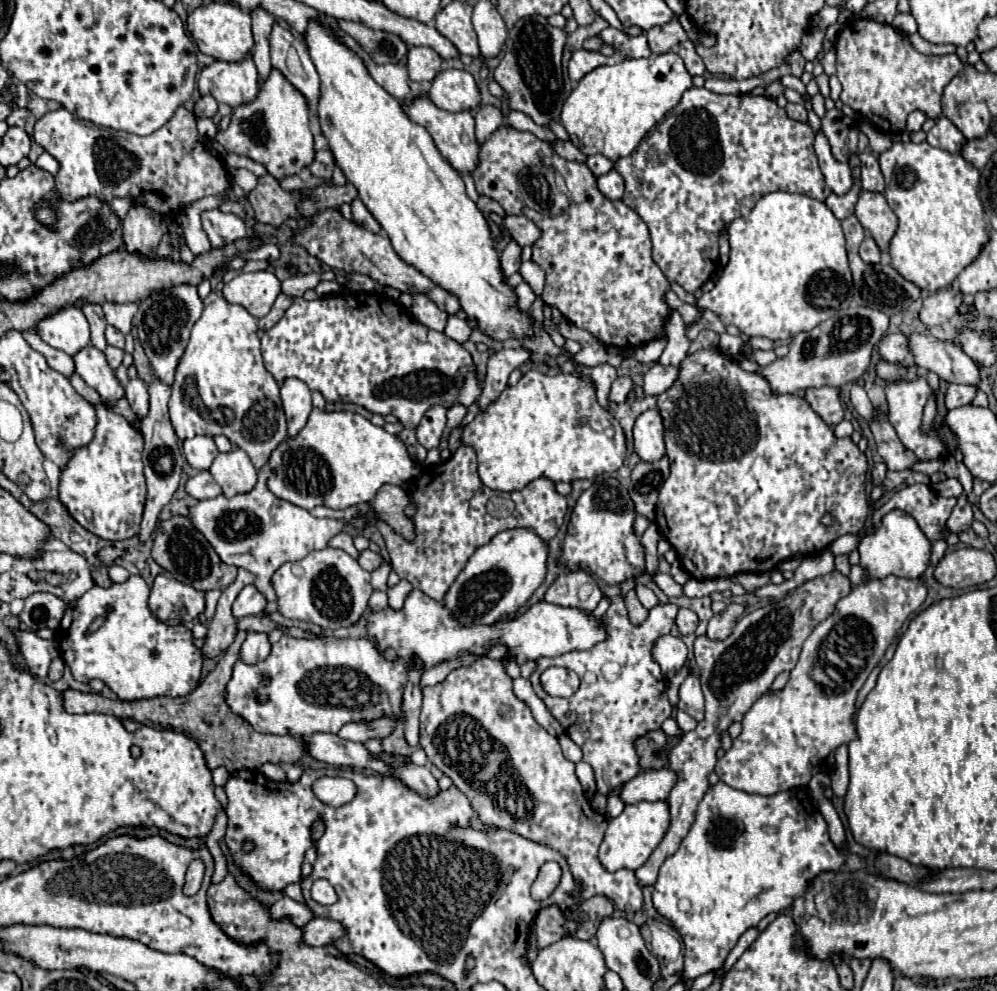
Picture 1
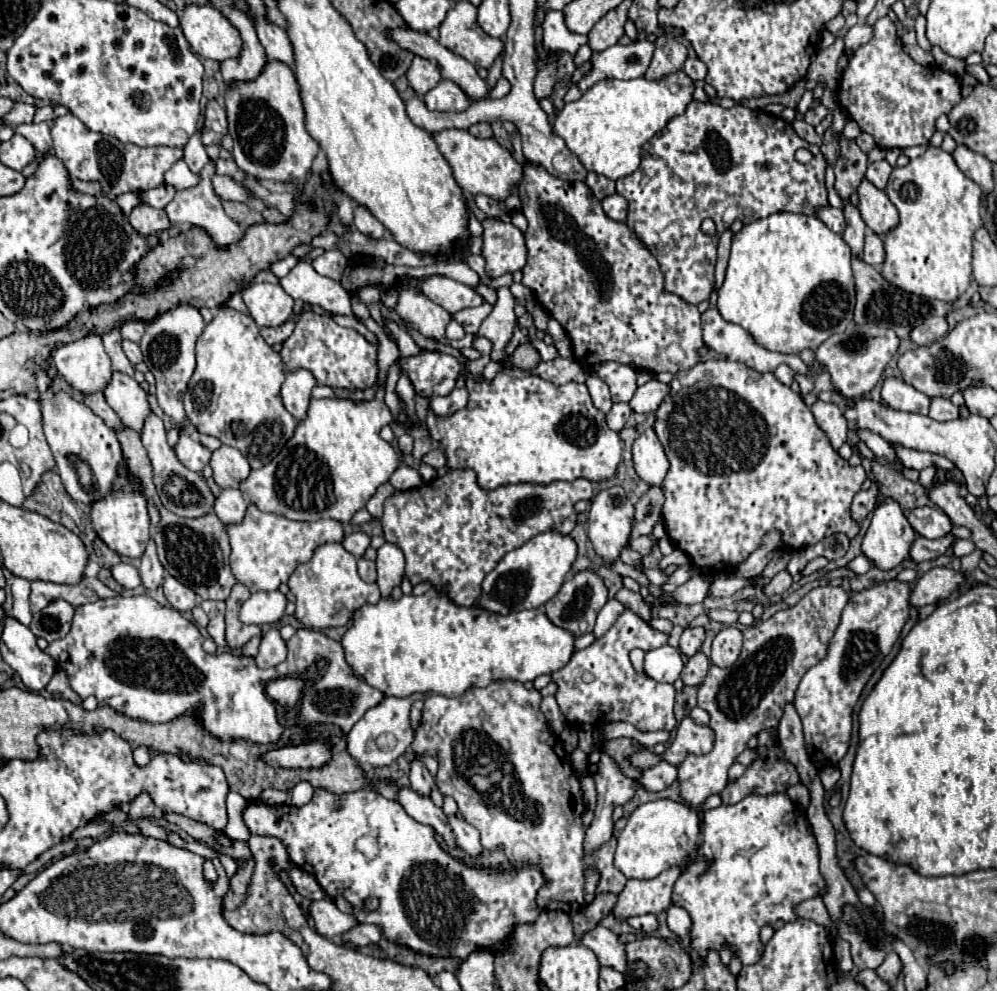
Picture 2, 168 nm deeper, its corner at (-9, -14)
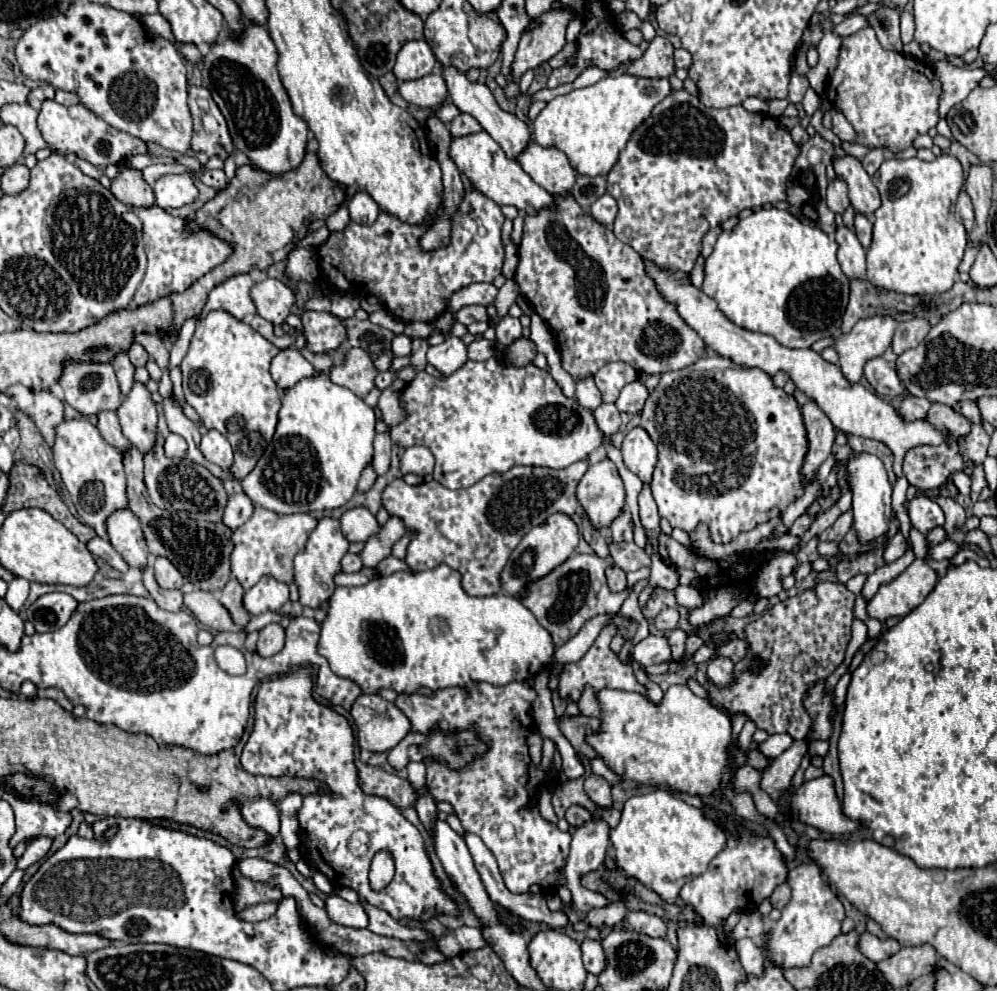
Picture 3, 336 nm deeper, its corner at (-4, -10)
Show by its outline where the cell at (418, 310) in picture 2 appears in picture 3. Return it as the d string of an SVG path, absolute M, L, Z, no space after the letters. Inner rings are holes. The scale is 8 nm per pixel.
M466 191L458 209L452 213L450 243L434 251L422 251L420 237L436 219L438 215L428 215L424 223L410 225L386 211L380 211L372 225L350 221L342 231L332 231L316 249L320 269L328 283L340 293L356 297L366 297L368 293L404 323L430 323L446 311L448 299L454 291L476 281L492 283L502 273L504 261L500 231L506 217L500 207L480 191Z

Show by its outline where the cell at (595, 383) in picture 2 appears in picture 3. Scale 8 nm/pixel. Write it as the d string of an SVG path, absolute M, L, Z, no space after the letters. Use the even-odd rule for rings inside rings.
M584 379L580 383L576 383L576 401L586 407L586 409L596 409L602 399L600 399L600 391L596 391L596 383L594 379Z

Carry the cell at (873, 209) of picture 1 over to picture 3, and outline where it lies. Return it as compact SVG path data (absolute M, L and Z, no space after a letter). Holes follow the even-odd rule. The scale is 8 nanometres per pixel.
M844 155L834 157L832 165L836 177L848 185L848 197L852 207L862 215L870 217L876 211L876 207L880 207L880 195L872 183L872 177L864 171L862 163L852 155Z

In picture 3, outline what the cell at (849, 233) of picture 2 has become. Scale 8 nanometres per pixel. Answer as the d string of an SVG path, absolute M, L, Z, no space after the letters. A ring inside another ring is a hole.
M840 227L836 231L836 243L838 243L838 263L842 267L842 273L848 279L864 279L866 277L866 251L856 239L854 231Z

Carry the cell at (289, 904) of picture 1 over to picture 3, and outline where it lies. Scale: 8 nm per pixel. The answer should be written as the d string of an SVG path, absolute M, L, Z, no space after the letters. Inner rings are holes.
M332 895L330 899L326 899L326 911L330 915L332 921L346 925L346 927L354 927L354 929L366 929L368 927L368 913L364 911L362 903L348 903L338 895Z

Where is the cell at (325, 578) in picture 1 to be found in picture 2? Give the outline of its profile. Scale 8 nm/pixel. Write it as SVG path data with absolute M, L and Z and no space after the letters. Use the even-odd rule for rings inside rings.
M329 543L319 547L313 559L289 577L289 591L295 595L295 617L303 627L327 629L345 627L353 621L353 615L363 605L375 605L381 595L377 583L365 583L357 573L357 559L349 555L341 543Z

